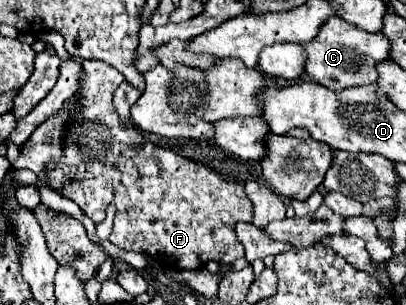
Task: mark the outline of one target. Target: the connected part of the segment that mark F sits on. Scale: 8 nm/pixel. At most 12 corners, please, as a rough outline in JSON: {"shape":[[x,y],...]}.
{"shape":[[82,61],[48,183],[166,269],[244,257],[244,185],[146,141]]}

